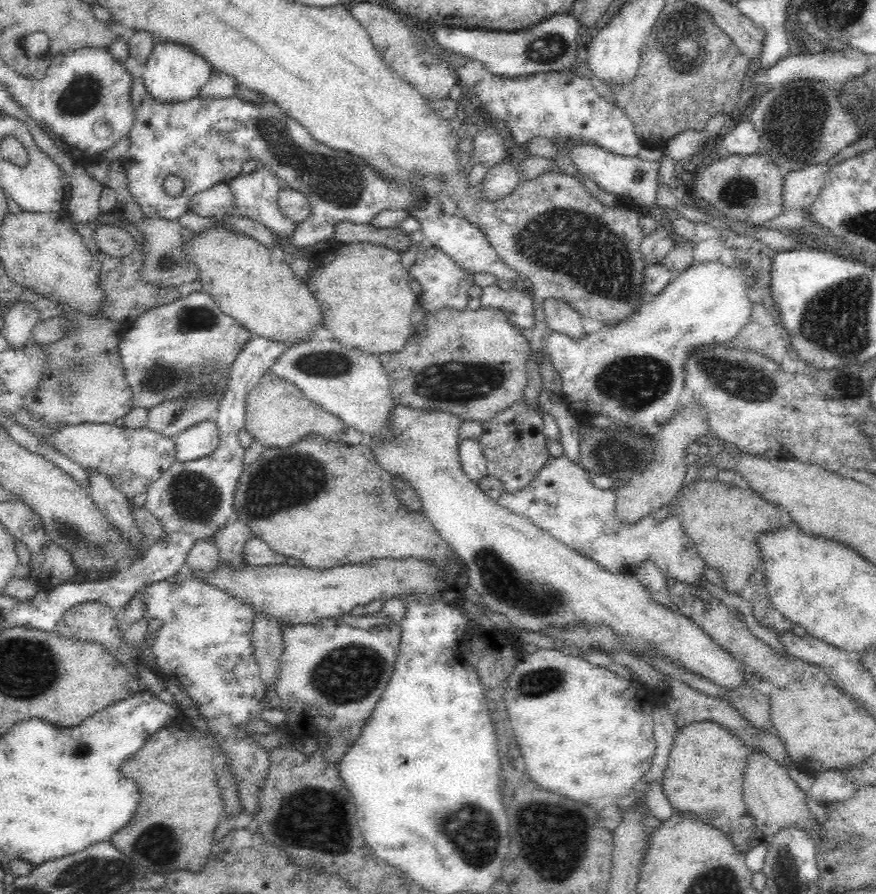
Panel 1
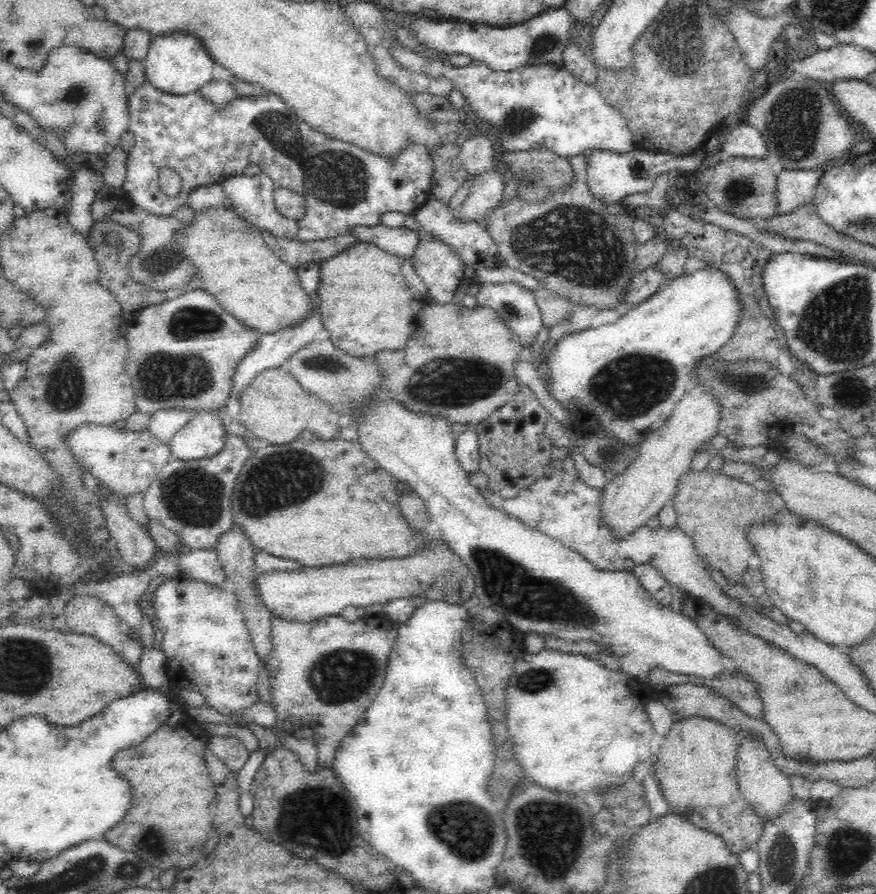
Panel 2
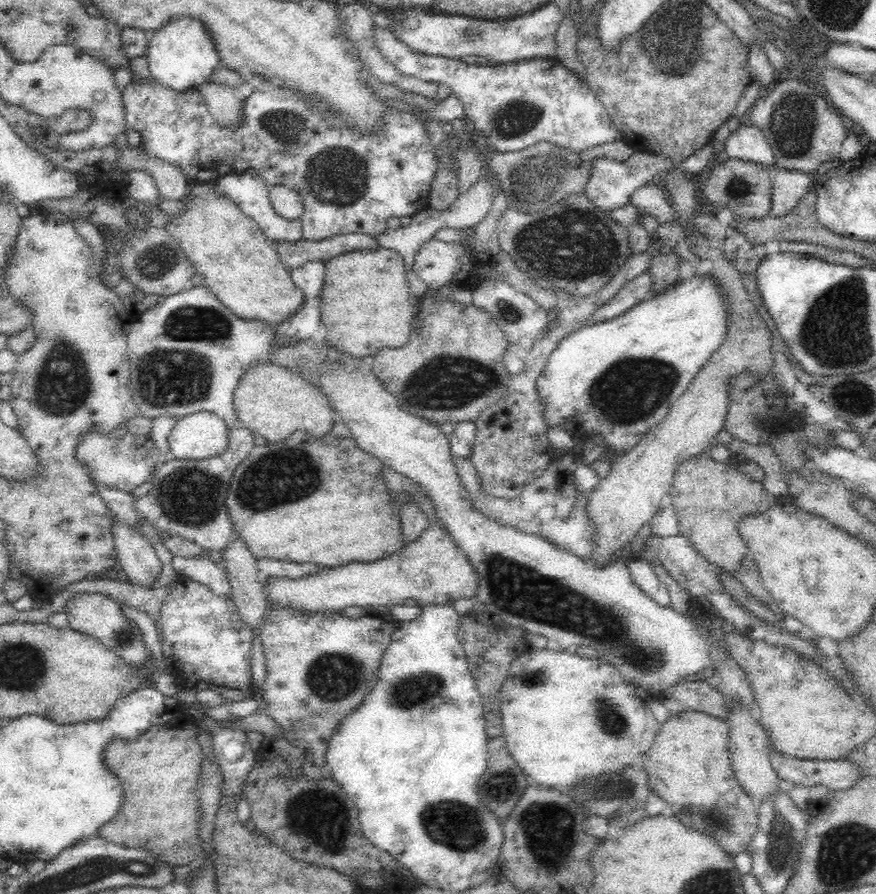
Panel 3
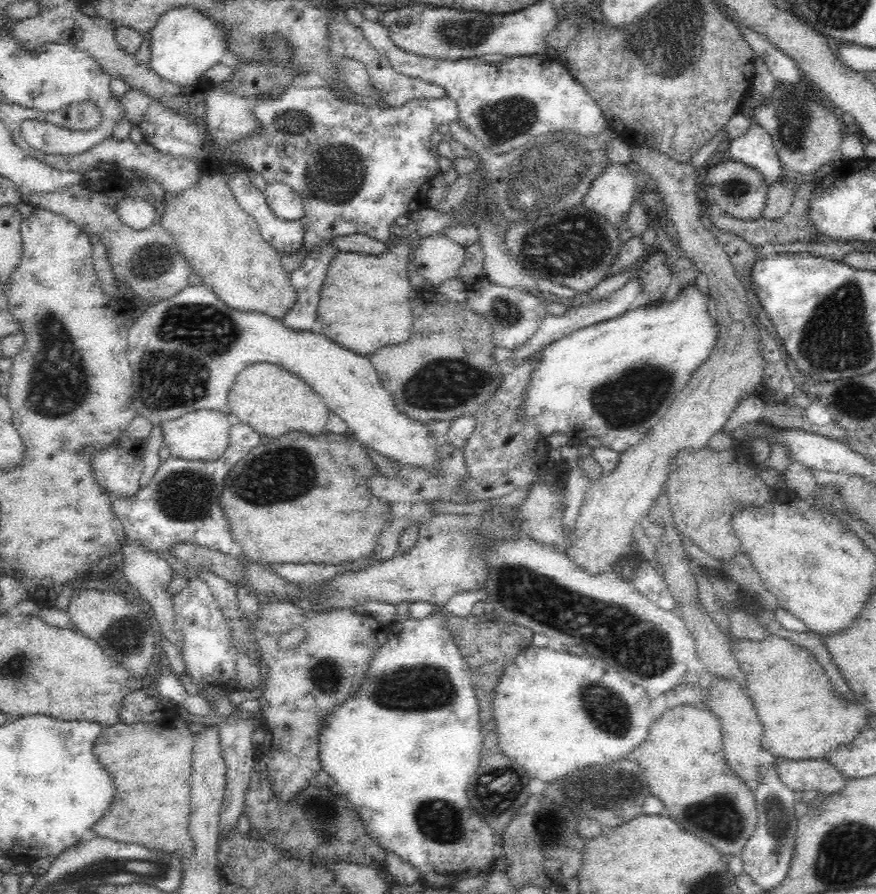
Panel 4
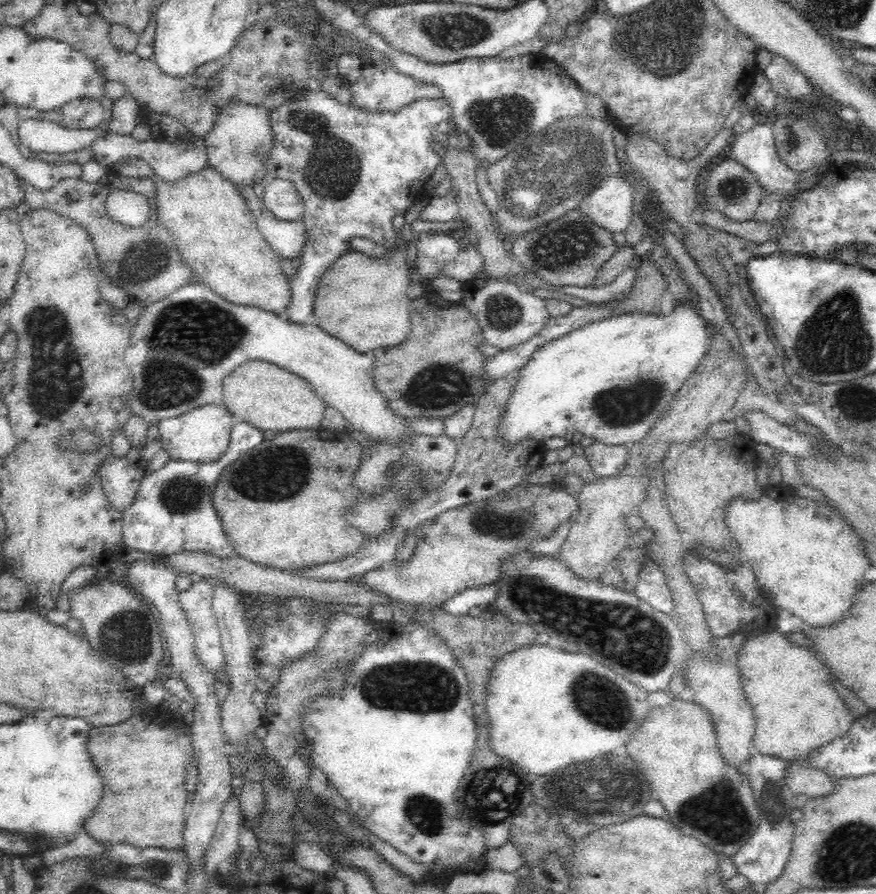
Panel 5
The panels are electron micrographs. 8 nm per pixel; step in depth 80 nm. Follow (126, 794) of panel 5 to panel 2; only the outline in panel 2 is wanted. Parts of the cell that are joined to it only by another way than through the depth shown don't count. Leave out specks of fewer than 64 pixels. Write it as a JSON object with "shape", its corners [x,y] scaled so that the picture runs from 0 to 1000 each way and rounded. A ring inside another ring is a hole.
{"shape":[[[210,793],[196,796],[191,808],[218,808],[217,817],[185,810],[158,837],[138,839],[130,847],[130,861],[151,879],[151,902],[144,915],[120,934],[122,942],[155,954],[182,975],[213,972],[231,961],[247,913],[245,879],[234,853],[236,817]]]}

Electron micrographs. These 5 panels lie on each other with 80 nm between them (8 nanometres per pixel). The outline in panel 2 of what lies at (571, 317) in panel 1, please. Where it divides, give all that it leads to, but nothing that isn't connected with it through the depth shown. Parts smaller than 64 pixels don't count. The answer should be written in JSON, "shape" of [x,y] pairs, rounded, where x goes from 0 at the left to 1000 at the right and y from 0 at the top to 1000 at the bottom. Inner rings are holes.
{"shape":[[[612,322],[608,328],[616,346],[619,364],[629,368],[652,355],[653,342],[645,333],[626,323]]]}

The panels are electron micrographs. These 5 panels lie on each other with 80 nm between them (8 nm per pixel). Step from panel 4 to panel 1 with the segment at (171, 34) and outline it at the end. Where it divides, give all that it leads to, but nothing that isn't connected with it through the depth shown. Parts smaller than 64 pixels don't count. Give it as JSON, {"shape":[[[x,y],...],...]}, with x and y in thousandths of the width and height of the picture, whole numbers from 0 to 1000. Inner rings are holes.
{"shape":[[[179,46],[174,60],[164,70],[162,93],[164,93],[166,105],[174,109],[180,115],[196,116],[210,114],[227,107],[229,98],[240,89],[244,82],[240,70],[224,62],[217,54],[194,47]]]}

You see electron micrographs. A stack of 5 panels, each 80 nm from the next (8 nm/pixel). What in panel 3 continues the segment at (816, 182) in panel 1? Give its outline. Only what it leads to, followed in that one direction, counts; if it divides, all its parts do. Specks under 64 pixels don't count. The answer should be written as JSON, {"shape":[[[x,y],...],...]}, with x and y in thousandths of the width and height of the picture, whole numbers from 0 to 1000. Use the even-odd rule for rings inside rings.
{"shape":[[[882,188],[879,197],[882,201],[882,223],[878,240],[882,243],[900,239],[932,201],[927,192],[890,188]]]}

